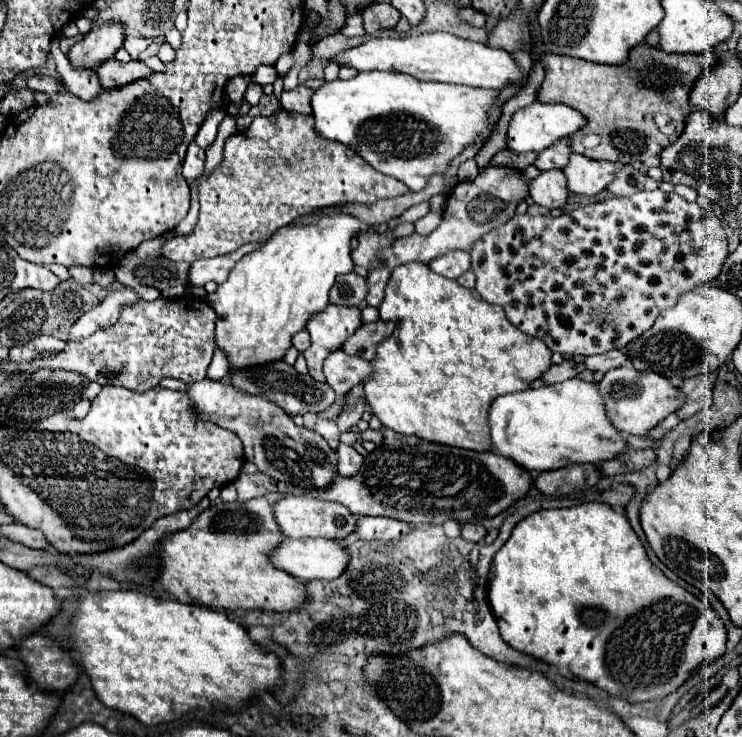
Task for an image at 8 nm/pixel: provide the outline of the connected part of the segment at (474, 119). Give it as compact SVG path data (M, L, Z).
M368 71L358 73L356 77L342 81L328 81L312 97L316 131L332 141L340 141L352 149L358 147L358 155L370 163L376 171L396 177L406 183L412 191L426 187L428 177L442 173L454 157L458 157L468 145L474 145L478 139L488 141L494 133L494 123L488 121L490 111L500 103L500 93L494 89L478 89L466 85L450 85L436 81L420 81L404 73L384 73Z

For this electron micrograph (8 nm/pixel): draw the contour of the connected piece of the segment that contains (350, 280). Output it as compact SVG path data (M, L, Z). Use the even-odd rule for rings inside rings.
M346 273L344 277L336 277L336 283L330 291L330 303L336 305L360 305L368 295L366 279L358 273Z

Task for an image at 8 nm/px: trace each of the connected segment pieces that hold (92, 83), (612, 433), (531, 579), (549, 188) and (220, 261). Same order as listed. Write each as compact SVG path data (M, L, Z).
M56 41L52 43L50 53L56 59L56 67L58 67L58 73L60 73L60 79L64 83L66 91L78 95L84 101L90 101L90 99L98 97L104 91L102 85L100 85L98 73L92 71L92 69L76 69L76 67L72 67L68 63L66 55L60 51L60 47L58 47Z
M568 379L564 383L510 393L490 407L490 437L494 453L516 461L528 471L552 471L572 463L602 463L628 449L626 437L606 415L596 383Z
M584 503L576 505L570 509L548 509L548 511L536 511L522 519L510 539L504 543L504 547L496 553L492 571L490 571L490 589L488 589L488 599L492 605L494 615L498 617L498 627L500 635L504 641L508 641L510 647L516 651L522 651L538 661L544 661L548 665L554 665L562 677L568 679L578 679L578 681L588 681L606 693L614 697L622 697L630 703L644 703L644 701L656 701L672 691L676 691L688 677L692 677L696 671L706 667L708 663L720 659L726 651L726 629L722 619L698 597L688 593L684 587L676 585L670 581L646 555L644 545L640 543L638 535L628 523L628 517L622 513L616 513L610 505L606 503Z
M560 169L542 171L532 183L530 183L530 197L536 205L546 209L562 209L568 199L568 187L566 177Z
M248 243L242 245L238 249L234 249L232 253L220 255L220 257L212 257L212 259L198 259L192 263L190 267L190 285L198 285L202 287L208 281L214 283L224 283L228 279L228 273L232 271L232 267L248 253L260 249L262 243Z

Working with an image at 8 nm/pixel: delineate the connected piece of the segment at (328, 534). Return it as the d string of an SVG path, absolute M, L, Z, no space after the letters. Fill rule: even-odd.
M286 495L280 501L276 501L276 521L282 529L282 533L290 539L306 539L306 537L324 537L324 539L344 539L350 533L356 531L360 515L354 515L348 511L348 507L334 503L334 501L324 501L316 499L310 495Z

